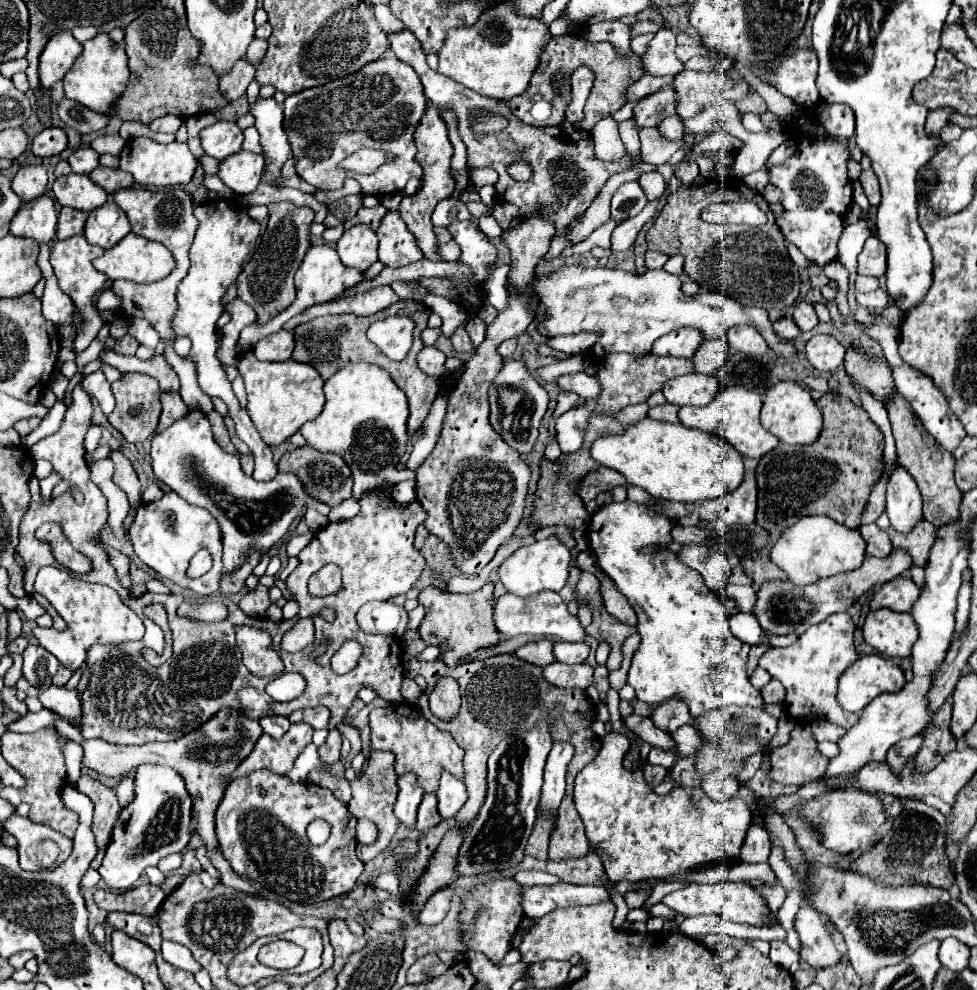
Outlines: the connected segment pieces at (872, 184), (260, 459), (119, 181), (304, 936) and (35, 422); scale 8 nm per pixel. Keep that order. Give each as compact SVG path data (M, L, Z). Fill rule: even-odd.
M863 170L859 180L861 180L863 190L867 192L869 202L871 202L873 206L877 206L877 204L879 204L879 200L881 200L881 194L879 194L879 182L877 182L877 178L875 178L873 170Z
M233 200L203 202L195 206L195 216L199 220L199 228L189 250L189 258L191 258L189 274L185 276L185 280L179 284L179 290L177 290L179 306L173 316L173 332L177 338L187 336L191 340L191 352L187 354L187 358L197 368L201 390L209 396L219 396L227 404L229 416L235 422L237 436L251 448L255 456L255 472L253 472L255 480L271 480L277 474L277 466L273 464L269 446L263 440L259 440L257 430L253 428L247 410L239 406L239 400L231 388L231 382L227 380L221 368L221 362L217 360L217 326L215 326L223 312L221 298L227 292L227 288L237 280L247 254L255 248L261 224L249 218L247 208L243 208L241 204Z
M97 166L89 178L93 182L97 182L107 194L113 194L121 188L129 188L133 186L133 176L129 176L127 172L119 170L119 168L105 168L105 166Z
M295 928L291 932L285 932L283 936L273 936L273 940L279 938L287 938L299 946L305 948L305 956L301 960L299 966L295 966L293 970L287 970L289 974L305 974L315 970L321 964L321 952L323 952L323 944L321 944L321 934L317 930L309 930L309 928Z
M33 416L33 418L25 418L25 420L17 422L13 428L21 434L21 438L25 438L29 432L33 432L33 430L39 426L39 420L41 420L41 418L37 418L37 416Z

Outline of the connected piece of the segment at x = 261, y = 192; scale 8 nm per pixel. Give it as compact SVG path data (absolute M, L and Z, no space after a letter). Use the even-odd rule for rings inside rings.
M261 182L257 186L257 192L245 196L245 204L273 204L273 202L293 202L295 206L309 206L315 212L315 222L324 221L327 206L317 202L311 194L303 194L299 190L291 188L273 188L267 182Z

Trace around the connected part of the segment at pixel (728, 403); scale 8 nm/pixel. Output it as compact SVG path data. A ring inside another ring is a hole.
M731 386L719 390L715 400L703 408L695 406L683 406L679 410L679 418L683 426L703 430L707 434L715 434L729 444L733 444L743 456L749 458L761 458L765 452L773 450L779 444L779 438L771 432L765 432L765 428L759 422L759 410L761 410L761 398L757 392L747 390L743 386Z

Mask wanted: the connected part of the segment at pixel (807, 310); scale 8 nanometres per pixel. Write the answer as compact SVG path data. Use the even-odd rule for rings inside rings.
M803 300L797 302L797 306L793 310L793 320L795 320L795 324L799 326L801 332L809 332L819 324L813 306L809 302L803 302Z

